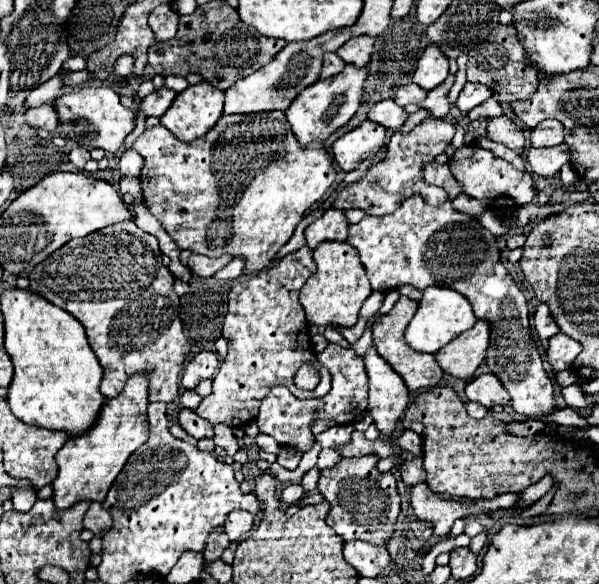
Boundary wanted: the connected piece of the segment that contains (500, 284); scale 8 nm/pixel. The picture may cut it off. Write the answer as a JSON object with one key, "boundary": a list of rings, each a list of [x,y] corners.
{"boundary":[[[430,162],[424,166],[424,178],[428,184],[442,186],[448,192],[450,198],[440,208],[428,206],[422,196],[414,194],[394,214],[364,216],[358,224],[350,226],[348,242],[358,250],[372,288],[384,292],[402,284],[412,284],[418,290],[442,286],[466,296],[476,318],[492,324],[486,364],[508,390],[514,410],[524,416],[552,414],[556,410],[554,386],[542,368],[540,352],[530,336],[526,298],[500,260],[498,238],[476,218],[452,206],[452,200],[462,194],[462,186],[452,176],[448,164]]]}

